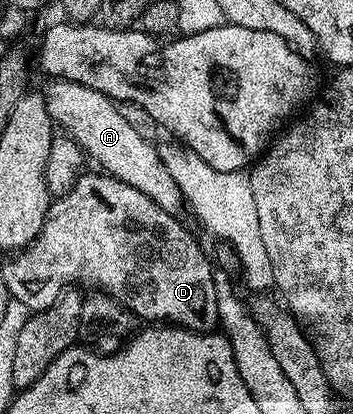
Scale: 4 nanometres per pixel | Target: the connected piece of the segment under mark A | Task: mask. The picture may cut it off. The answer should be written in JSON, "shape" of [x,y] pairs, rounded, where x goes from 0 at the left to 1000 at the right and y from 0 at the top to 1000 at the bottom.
{"shape":[[[156,191],[127,215],[133,268],[147,295],[187,329],[207,333],[235,357],[238,372],[272,389],[295,420],[385,452],[419,471],[473,517],[504,522],[524,500],[516,461],[450,382],[442,353],[397,326],[354,287],[340,256],[286,220],[263,220],[229,200]]]}

